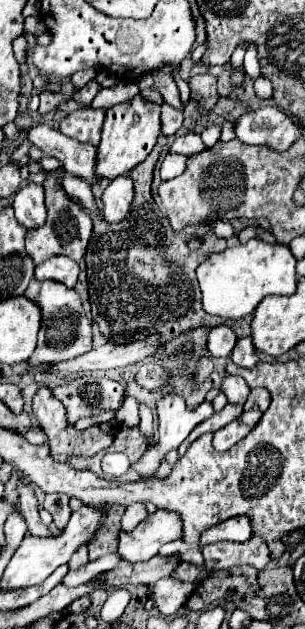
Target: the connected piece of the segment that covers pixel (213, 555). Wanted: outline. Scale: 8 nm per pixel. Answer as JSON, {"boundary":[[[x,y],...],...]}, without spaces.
{"boundary":[[[253,535],[245,543],[211,543],[203,547],[205,565],[213,569],[227,569],[233,565],[253,565],[257,569],[263,569],[271,561],[271,551],[261,539],[261,535]]]}

